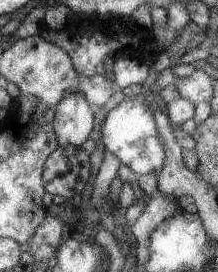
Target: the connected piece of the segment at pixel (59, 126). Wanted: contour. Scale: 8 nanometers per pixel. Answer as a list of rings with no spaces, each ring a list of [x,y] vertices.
[[[66,93],[54,106],[53,132],[59,146],[80,145],[88,139],[94,125],[91,105],[80,93]]]

